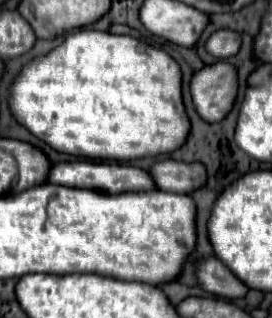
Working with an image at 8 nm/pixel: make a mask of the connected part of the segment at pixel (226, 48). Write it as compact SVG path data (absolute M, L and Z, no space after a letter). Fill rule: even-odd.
M217 30L209 36L209 40L205 42L205 50L215 56L215 58L229 58L235 56L237 50L241 46L241 36L233 30Z

